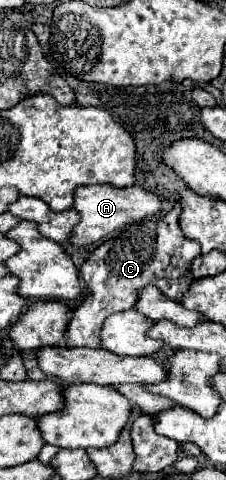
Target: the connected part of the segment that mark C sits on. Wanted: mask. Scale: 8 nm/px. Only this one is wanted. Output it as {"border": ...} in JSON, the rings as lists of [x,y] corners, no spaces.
{"border":[[[182,204],[174,208],[160,220],[146,220],[142,224],[132,224],[122,230],[118,236],[100,244],[80,268],[82,278],[90,290],[90,296],[74,310],[68,324],[68,348],[100,346],[100,330],[104,320],[114,312],[124,312],[134,308],[138,302],[138,292],[146,286],[158,286],[172,300],[180,300],[190,288],[190,262],[200,254],[198,242],[184,236],[180,230],[180,212]]]}

